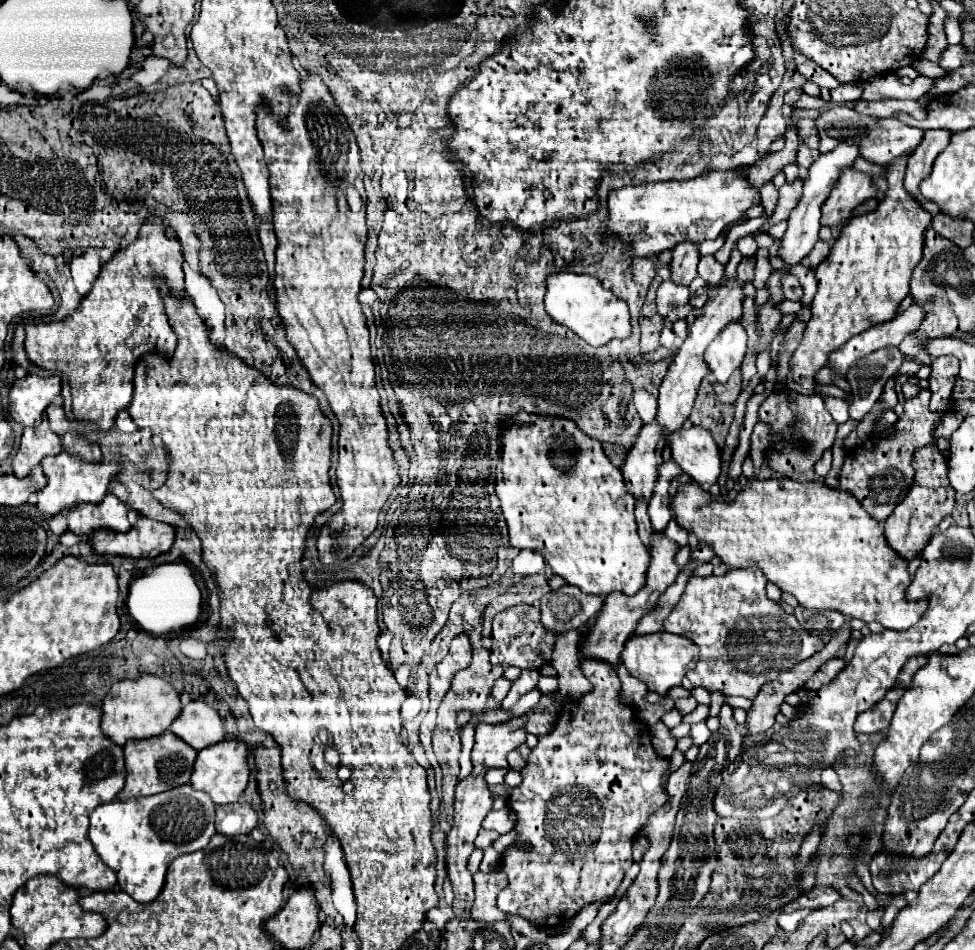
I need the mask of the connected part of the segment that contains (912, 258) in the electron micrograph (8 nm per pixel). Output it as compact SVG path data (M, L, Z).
M904 155L886 167L886 197L878 201L874 211L848 219L842 225L830 255L814 269L818 291L812 301L812 317L790 359L790 377L786 379L788 389L796 393L814 393L812 377L820 367L826 367L828 355L852 335L896 317L898 303L910 293L910 277L914 265L922 257L930 213L904 189L906 161L908 157Z

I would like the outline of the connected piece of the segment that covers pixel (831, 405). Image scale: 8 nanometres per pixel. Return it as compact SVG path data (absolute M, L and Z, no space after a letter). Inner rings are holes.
M830 399L830 401L826 401L826 407L832 413L832 417L836 419L836 423L844 423L848 419L848 407L844 409L844 403L842 401Z

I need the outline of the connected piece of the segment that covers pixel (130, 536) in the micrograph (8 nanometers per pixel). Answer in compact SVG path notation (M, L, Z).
M140 516L126 533L94 537L94 549L98 555L114 553L122 557L156 557L166 553L174 543L174 527L168 523Z

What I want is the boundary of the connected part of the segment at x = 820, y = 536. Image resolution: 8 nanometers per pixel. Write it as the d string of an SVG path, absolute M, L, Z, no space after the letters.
M788 477L748 479L746 487L730 499L728 495L712 495L694 481L688 481L678 487L670 509L678 525L694 533L698 541L708 543L726 567L756 565L768 581L794 595L806 609L836 609L852 619L882 623L886 629L908 629L916 625L926 611L924 599L914 603L906 601L904 591L912 581L906 571L908 563L888 547L882 525L862 509L856 497L840 489L826 487L818 481L804 483Z

